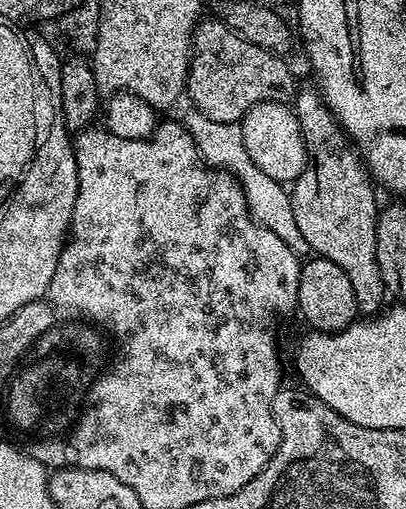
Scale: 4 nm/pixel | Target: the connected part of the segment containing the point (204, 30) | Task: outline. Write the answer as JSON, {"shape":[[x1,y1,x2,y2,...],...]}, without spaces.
{"shape":[[202,19,193,31,187,82,192,108,219,123,237,123,249,108,261,101,292,102,299,84,286,58,240,37,224,20,216,20]]}

